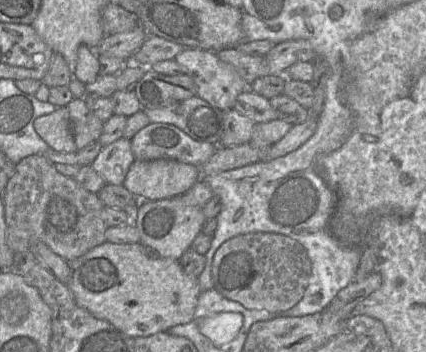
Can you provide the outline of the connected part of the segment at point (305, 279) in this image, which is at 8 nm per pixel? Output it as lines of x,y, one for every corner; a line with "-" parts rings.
247,233
228,239
213,257
214,288
228,300
249,310
266,310
273,315
294,307
303,297
312,272
304,246
278,233

